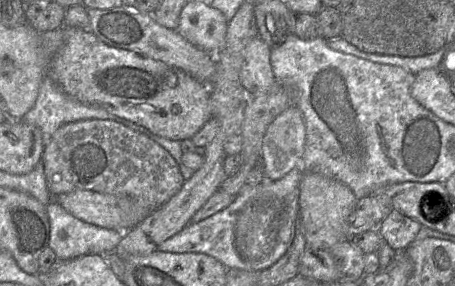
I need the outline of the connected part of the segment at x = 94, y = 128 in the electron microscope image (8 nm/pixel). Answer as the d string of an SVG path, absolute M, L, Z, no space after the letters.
M92 119L67 123L46 141L41 162L52 196L76 190L123 195L154 211L176 195L186 181L166 149L115 121Z

